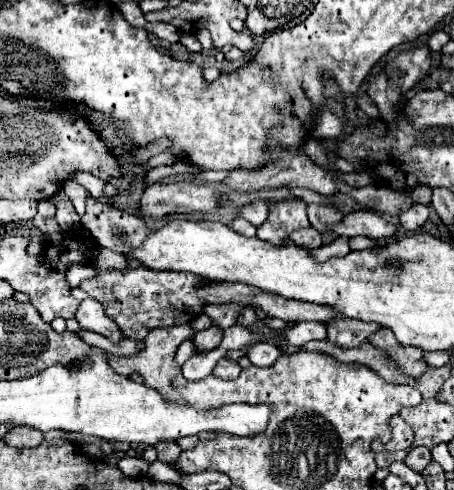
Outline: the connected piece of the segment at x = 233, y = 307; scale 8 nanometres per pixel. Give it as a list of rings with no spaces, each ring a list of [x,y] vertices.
[[[226,302],[226,304],[206,304],[204,314],[208,318],[212,318],[212,324],[220,326],[220,328],[228,328],[232,324],[236,324],[238,314],[242,312],[242,304],[238,306],[236,302]]]

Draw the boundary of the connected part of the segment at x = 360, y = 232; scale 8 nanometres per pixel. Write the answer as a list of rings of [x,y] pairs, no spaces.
[[[360,210],[360,212],[352,212],[346,214],[344,220],[340,224],[336,224],[336,228],[332,228],[334,236],[366,236],[372,240],[380,240],[380,238],[392,238],[396,234],[396,226],[392,222],[386,222],[382,218],[380,212],[372,212],[372,210]]]

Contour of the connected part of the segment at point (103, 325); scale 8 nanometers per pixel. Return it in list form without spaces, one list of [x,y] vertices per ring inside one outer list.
[[[86,298],[80,302],[80,308],[76,312],[76,320],[80,322],[82,330],[92,330],[108,336],[110,340],[118,342],[122,338],[118,324],[106,316],[104,306],[98,304],[94,298]]]

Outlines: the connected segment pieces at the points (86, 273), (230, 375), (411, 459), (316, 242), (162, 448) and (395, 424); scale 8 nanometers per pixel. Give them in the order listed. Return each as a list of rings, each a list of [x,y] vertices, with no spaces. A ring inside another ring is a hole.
[[[70,264],[68,270],[66,270],[66,276],[68,276],[68,284],[74,288],[74,286],[80,286],[80,282],[82,282],[84,278],[96,276],[96,270],[94,270],[90,264],[84,264],[84,266]]]
[[[220,360],[216,366],[214,366],[214,376],[220,376],[224,380],[236,380],[240,376],[242,368],[238,366],[238,362],[232,362],[232,360]]]
[[[416,446],[416,448],[412,448],[410,452],[408,452],[408,456],[406,456],[406,464],[412,468],[412,470],[416,470],[416,472],[422,472],[426,466],[428,466],[428,462],[432,460],[432,456],[430,456],[430,450],[426,448],[426,446]]]
[[[302,228],[290,234],[290,240],[296,246],[304,246],[304,248],[320,248],[322,246],[322,234],[316,232],[314,228]]]
[[[176,442],[156,444],[154,448],[158,450],[158,460],[162,460],[162,462],[166,462],[166,464],[170,464],[170,462],[178,460],[178,456],[180,456],[180,452],[182,452],[182,448],[180,448]]]
[[[398,414],[390,418],[390,430],[392,430],[392,438],[388,442],[380,442],[374,438],[374,442],[372,442],[374,452],[396,452],[396,450],[404,450],[412,444],[414,432],[408,424],[404,424],[404,420]]]

